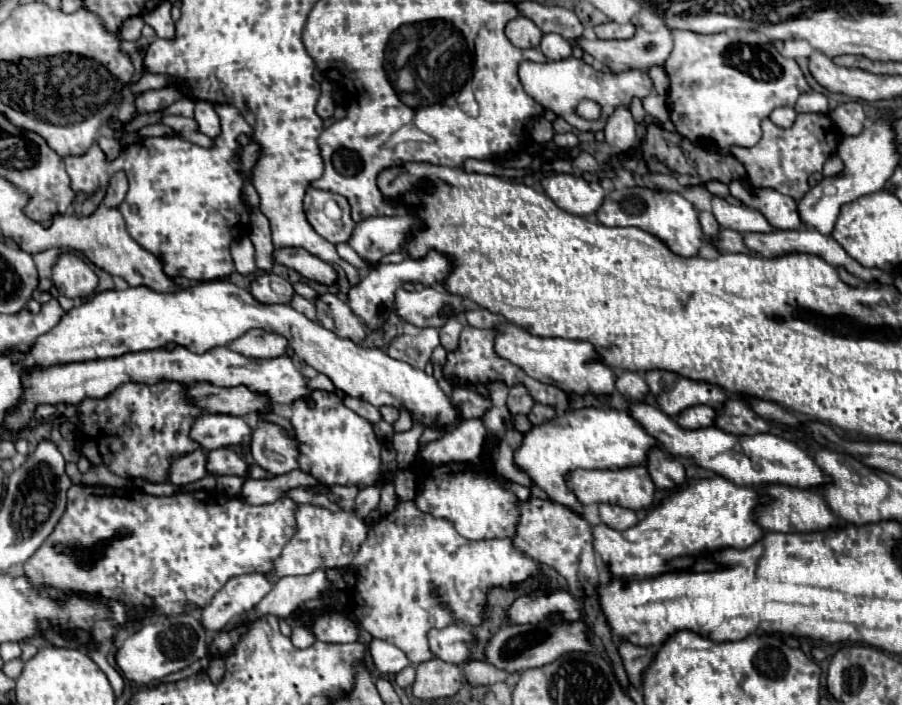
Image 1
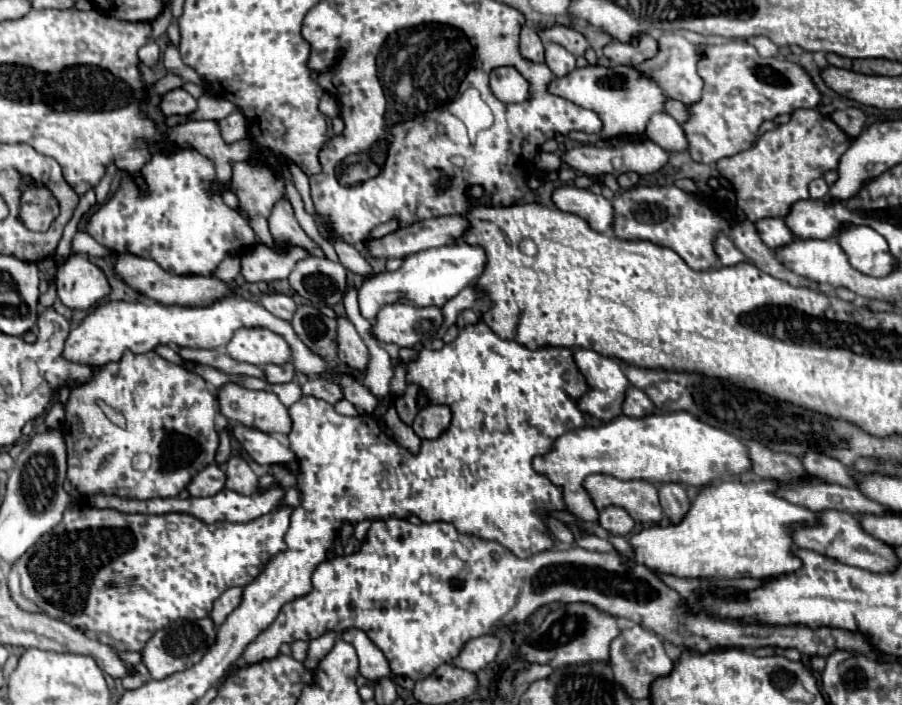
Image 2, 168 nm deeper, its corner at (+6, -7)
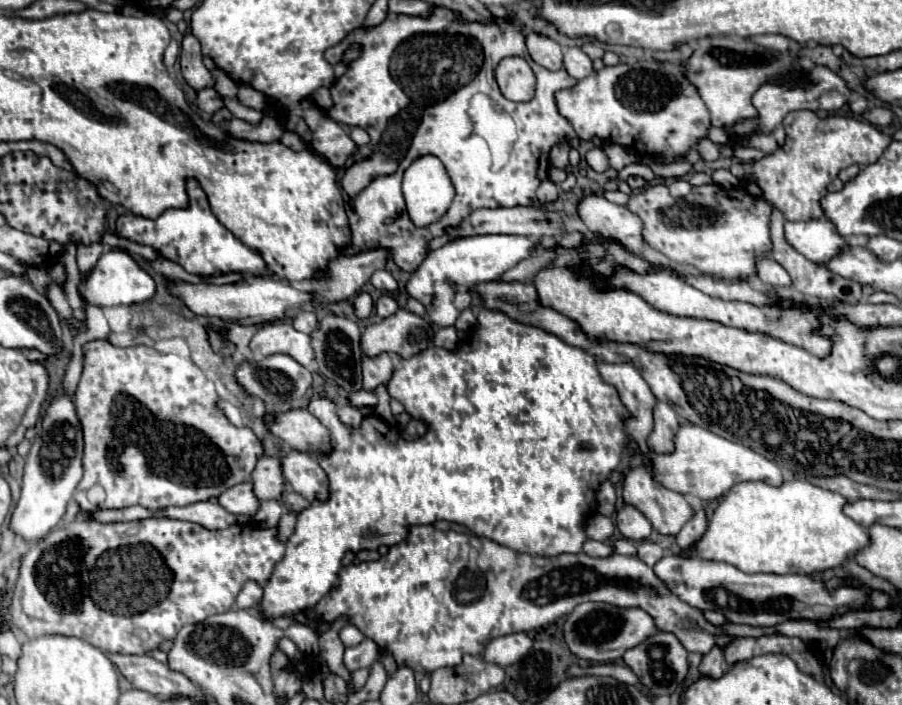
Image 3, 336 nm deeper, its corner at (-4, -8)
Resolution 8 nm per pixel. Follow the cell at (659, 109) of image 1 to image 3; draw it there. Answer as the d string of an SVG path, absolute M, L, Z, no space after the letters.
M703 139L703 141L697 145L697 149L699 149L699 153L701 153L701 157L703 157L705 161L717 161L717 159L721 157L719 145L715 145L715 143L709 141L709 139Z

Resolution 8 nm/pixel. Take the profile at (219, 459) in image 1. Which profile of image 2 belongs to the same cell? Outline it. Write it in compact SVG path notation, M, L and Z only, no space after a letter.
M239 456L229 458L225 474L227 474L225 486L229 490L241 492L241 494L253 494L257 490L257 476L253 474L253 470L249 468L249 464L243 458L239 458Z

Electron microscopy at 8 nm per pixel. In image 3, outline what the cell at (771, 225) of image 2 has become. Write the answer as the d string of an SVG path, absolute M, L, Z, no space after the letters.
M811 219L805 223L785 223L785 237L801 255L813 259L815 263L829 263L845 247L845 239L837 233L829 219Z

